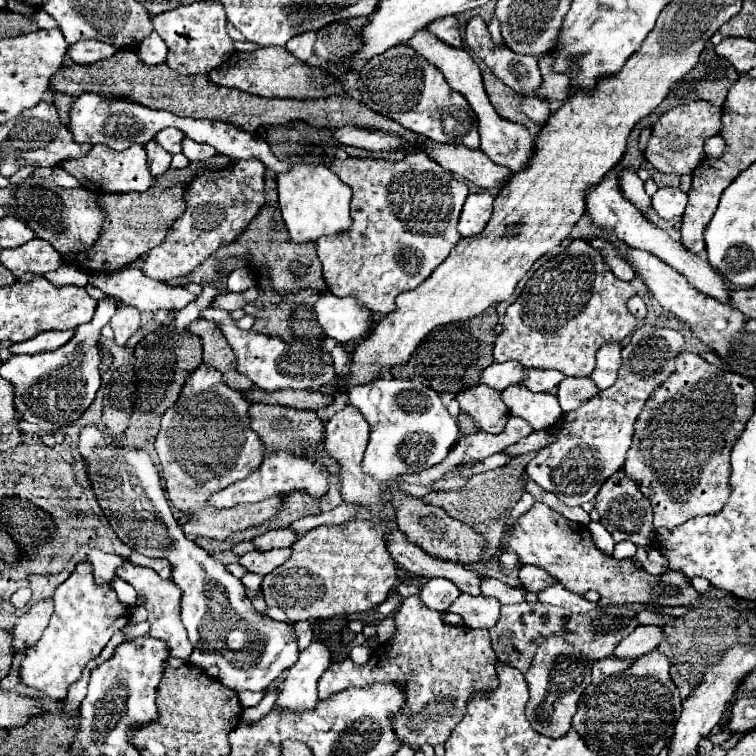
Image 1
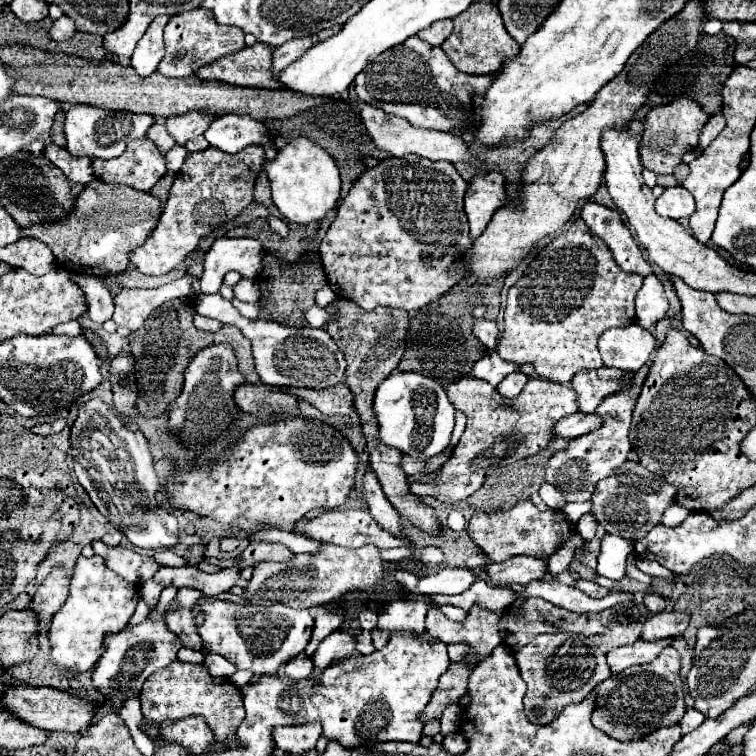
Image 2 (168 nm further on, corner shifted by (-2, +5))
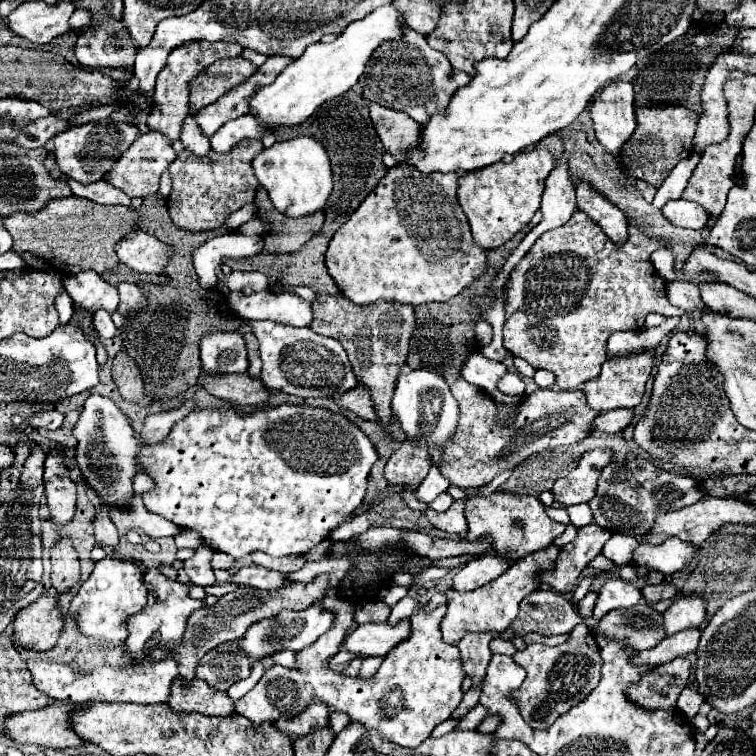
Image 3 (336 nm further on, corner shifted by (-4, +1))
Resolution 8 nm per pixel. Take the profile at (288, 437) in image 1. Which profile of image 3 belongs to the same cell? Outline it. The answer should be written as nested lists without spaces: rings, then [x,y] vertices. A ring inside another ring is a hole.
[[[200,374],[198,384],[210,394],[230,400],[238,406],[258,406],[264,404],[270,392],[264,388],[260,378],[250,378],[248,374]]]

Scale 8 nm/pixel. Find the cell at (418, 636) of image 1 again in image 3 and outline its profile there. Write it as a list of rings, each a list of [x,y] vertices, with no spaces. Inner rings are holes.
[[[552,544],[546,550],[538,550],[534,554],[528,554],[526,558],[520,558],[512,568],[508,568],[498,580],[492,580],[490,584],[474,590],[474,592],[456,592],[456,590],[446,590],[444,596],[448,600],[448,612],[442,620],[442,638],[448,644],[456,644],[462,640],[468,632],[490,632],[494,636],[502,634],[510,622],[518,616],[518,604],[522,602],[524,596],[534,592],[538,584],[538,572],[546,572],[554,568],[554,562],[558,558],[558,548]]]

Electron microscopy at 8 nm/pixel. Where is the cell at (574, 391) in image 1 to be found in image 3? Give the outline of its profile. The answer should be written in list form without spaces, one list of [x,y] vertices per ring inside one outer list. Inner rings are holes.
[[[644,350],[644,352],[638,352],[638,354],[628,354],[626,358],[606,360],[604,366],[602,366],[602,374],[584,384],[588,406],[598,410],[598,412],[638,406],[642,396],[644,396],[648,376],[654,368],[654,358],[656,358],[656,350]]]

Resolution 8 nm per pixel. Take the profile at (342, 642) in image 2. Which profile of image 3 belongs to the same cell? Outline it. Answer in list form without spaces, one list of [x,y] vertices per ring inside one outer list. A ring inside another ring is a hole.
[[[404,618],[396,626],[384,622],[368,622],[358,626],[342,644],[342,648],[364,656],[386,656],[392,648],[410,636],[410,620]]]

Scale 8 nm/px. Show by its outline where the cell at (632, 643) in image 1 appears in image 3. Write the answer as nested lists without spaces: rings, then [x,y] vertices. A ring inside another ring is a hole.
[[[700,594],[680,596],[662,616],[668,636],[686,628],[698,628],[706,618],[706,602]]]

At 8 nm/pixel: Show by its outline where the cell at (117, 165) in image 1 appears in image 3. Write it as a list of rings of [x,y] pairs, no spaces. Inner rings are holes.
[[[146,132],[116,160],[114,168],[110,170],[110,182],[118,190],[126,192],[130,198],[136,198],[136,196],[144,198],[144,196],[156,194],[160,176],[170,166],[170,162],[174,162],[174,158],[176,158],[176,152],[172,148],[170,138],[158,132]]]

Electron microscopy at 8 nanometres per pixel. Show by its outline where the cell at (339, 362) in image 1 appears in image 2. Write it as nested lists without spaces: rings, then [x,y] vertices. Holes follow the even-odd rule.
[[[394,370],[374,394],[374,414],[380,428],[380,442],[386,442],[386,446],[396,448],[410,458],[426,462],[444,452],[450,444],[454,430],[454,406],[450,404],[446,390],[422,374]]]

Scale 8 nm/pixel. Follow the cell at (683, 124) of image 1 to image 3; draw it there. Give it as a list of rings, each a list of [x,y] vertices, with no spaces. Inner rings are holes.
[[[668,106],[668,108],[636,108],[636,120],[638,126],[630,138],[630,142],[626,142],[626,146],[622,146],[622,154],[616,158],[622,172],[626,176],[650,182],[652,186],[660,186],[664,182],[664,178],[670,174],[670,170],[684,158],[688,158],[692,154],[692,138],[696,132],[696,124],[698,124],[698,114],[684,108],[684,106]]]

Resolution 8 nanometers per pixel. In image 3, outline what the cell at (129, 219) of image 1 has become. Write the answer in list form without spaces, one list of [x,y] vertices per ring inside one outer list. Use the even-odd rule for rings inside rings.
[[[78,196],[52,200],[34,214],[10,214],[10,218],[4,218],[4,226],[14,238],[12,250],[16,254],[38,254],[64,276],[82,270],[94,270],[102,274],[104,270],[114,268],[120,262],[114,252],[114,246],[126,234],[134,232],[136,224],[138,212],[132,208],[94,204]]]

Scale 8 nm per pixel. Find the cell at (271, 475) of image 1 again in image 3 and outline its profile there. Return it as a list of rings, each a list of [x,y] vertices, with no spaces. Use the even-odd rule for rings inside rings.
[[[280,404],[274,408],[266,408],[266,410],[256,410],[252,414],[238,414],[232,408],[228,408],[228,410],[226,408],[220,408],[220,410],[196,408],[186,418],[176,422],[172,426],[170,434],[162,442],[142,446],[136,460],[138,460],[138,466],[142,468],[142,472],[148,474],[154,482],[154,488],[142,494],[144,506],[148,512],[168,518],[178,528],[196,530],[200,534],[204,546],[212,548],[214,552],[224,552],[224,554],[230,554],[236,560],[240,560],[242,556],[252,554],[256,550],[266,552],[270,556],[290,556],[290,554],[300,556],[300,554],[306,554],[310,548],[314,548],[318,542],[326,540],[328,534],[338,524],[342,524],[348,516],[352,516],[354,510],[362,504],[362,500],[366,496],[366,488],[368,488],[368,474],[370,474],[372,464],[378,460],[378,454],[376,454],[376,446],[370,442],[370,438],[346,416],[326,410],[326,408]]]

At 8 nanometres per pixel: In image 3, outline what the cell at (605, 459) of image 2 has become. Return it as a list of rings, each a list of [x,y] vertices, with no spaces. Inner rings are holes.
[[[606,448],[588,450],[578,466],[562,480],[556,480],[552,486],[554,500],[562,506],[574,506],[582,504],[594,498],[596,494],[596,482],[606,464],[612,462],[612,452]]]

